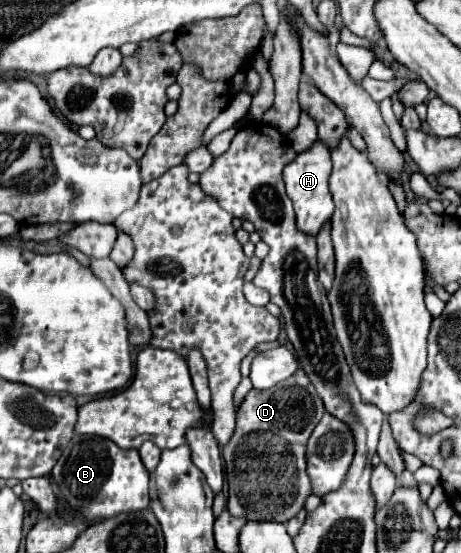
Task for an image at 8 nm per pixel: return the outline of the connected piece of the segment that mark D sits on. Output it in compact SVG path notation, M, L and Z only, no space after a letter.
M301 368L269 390L251 390L247 394L237 412L235 434L221 450L229 484L227 510L233 516L283 524L303 508L311 490L305 472L305 444L323 412L323 402Z

